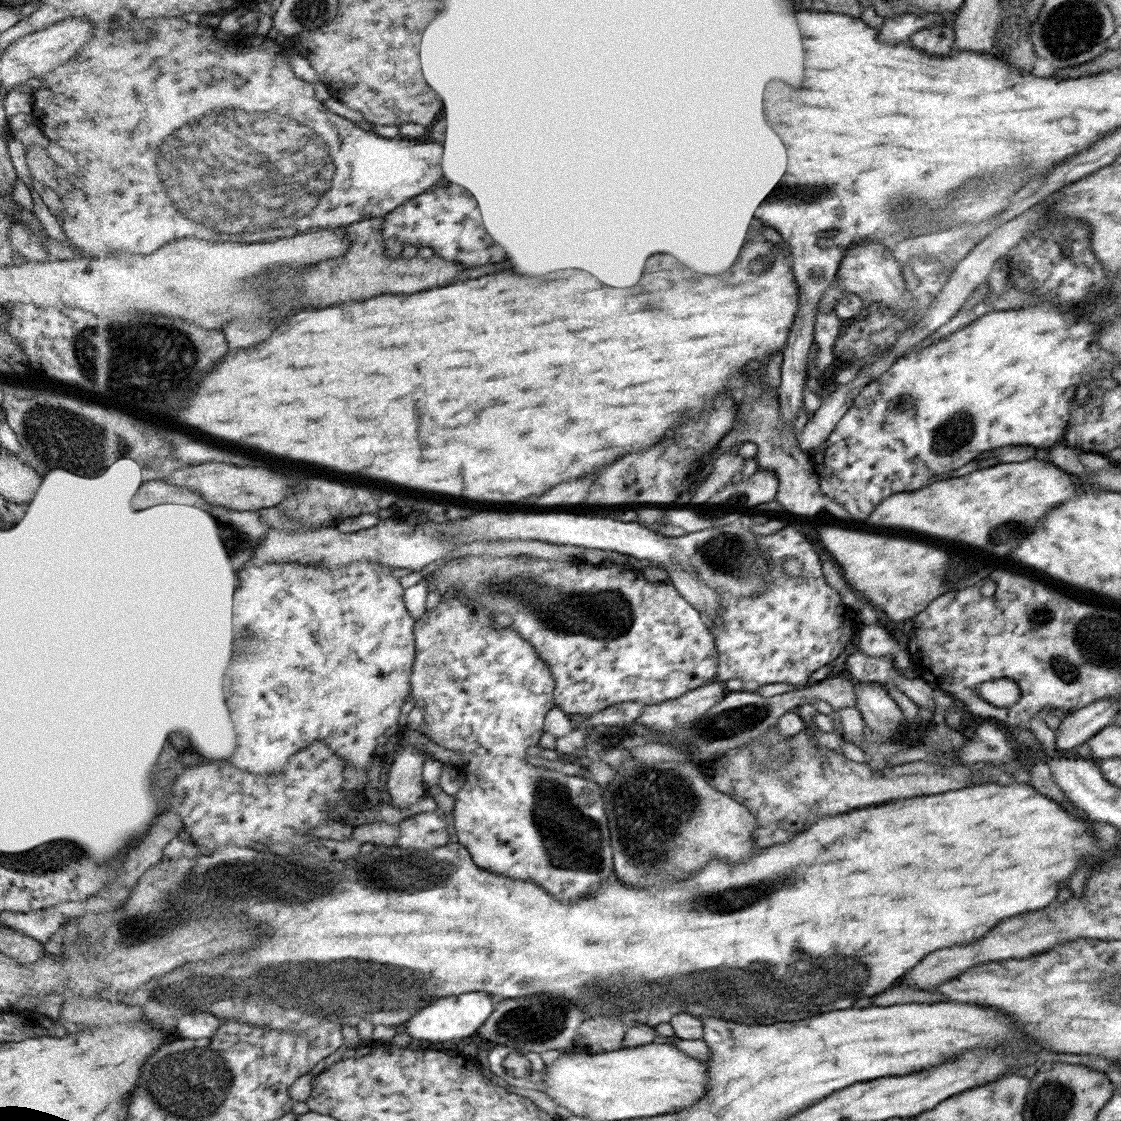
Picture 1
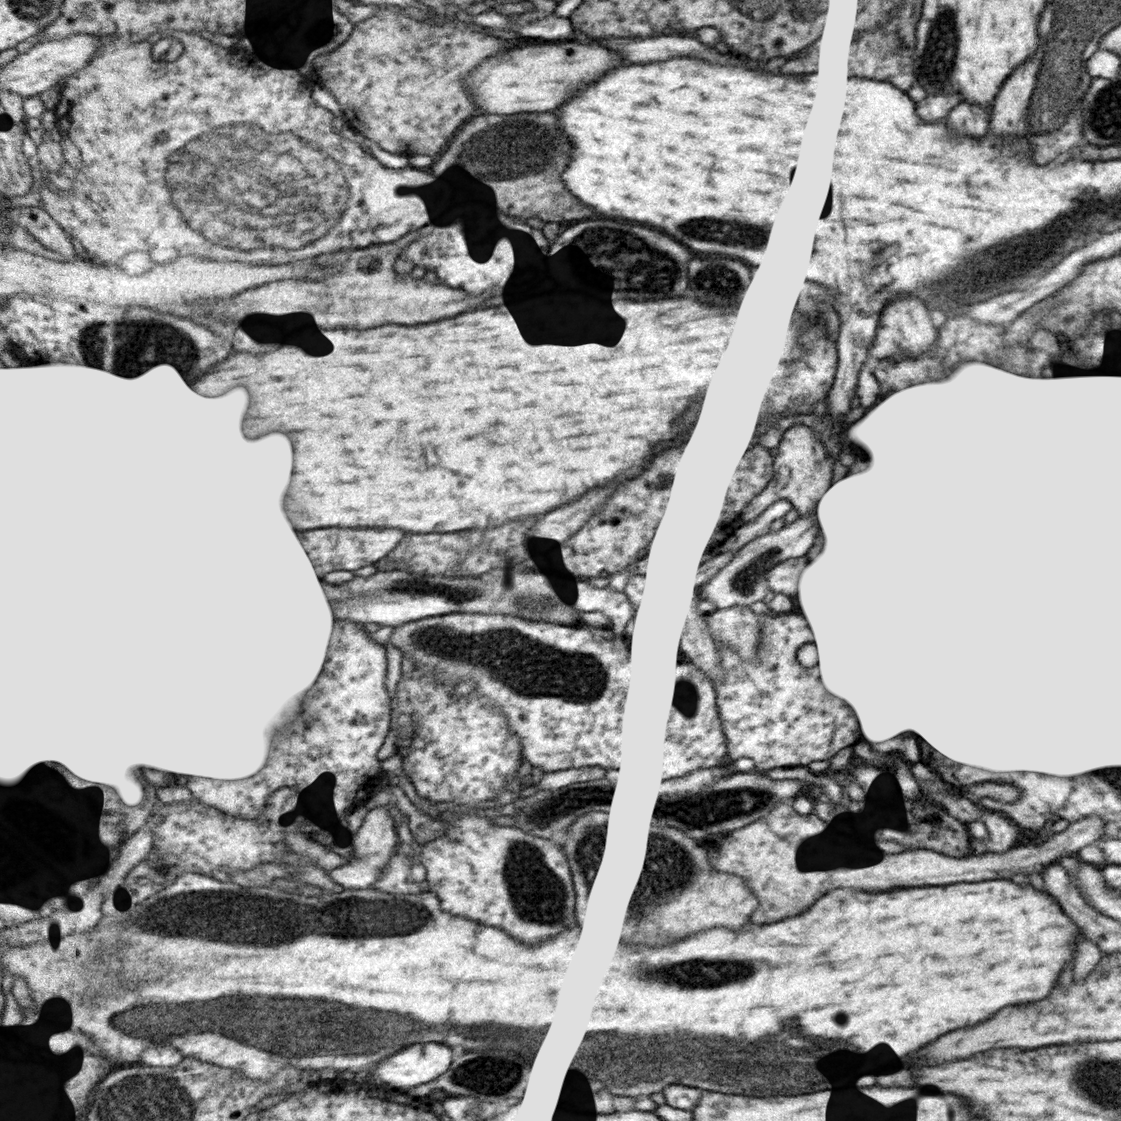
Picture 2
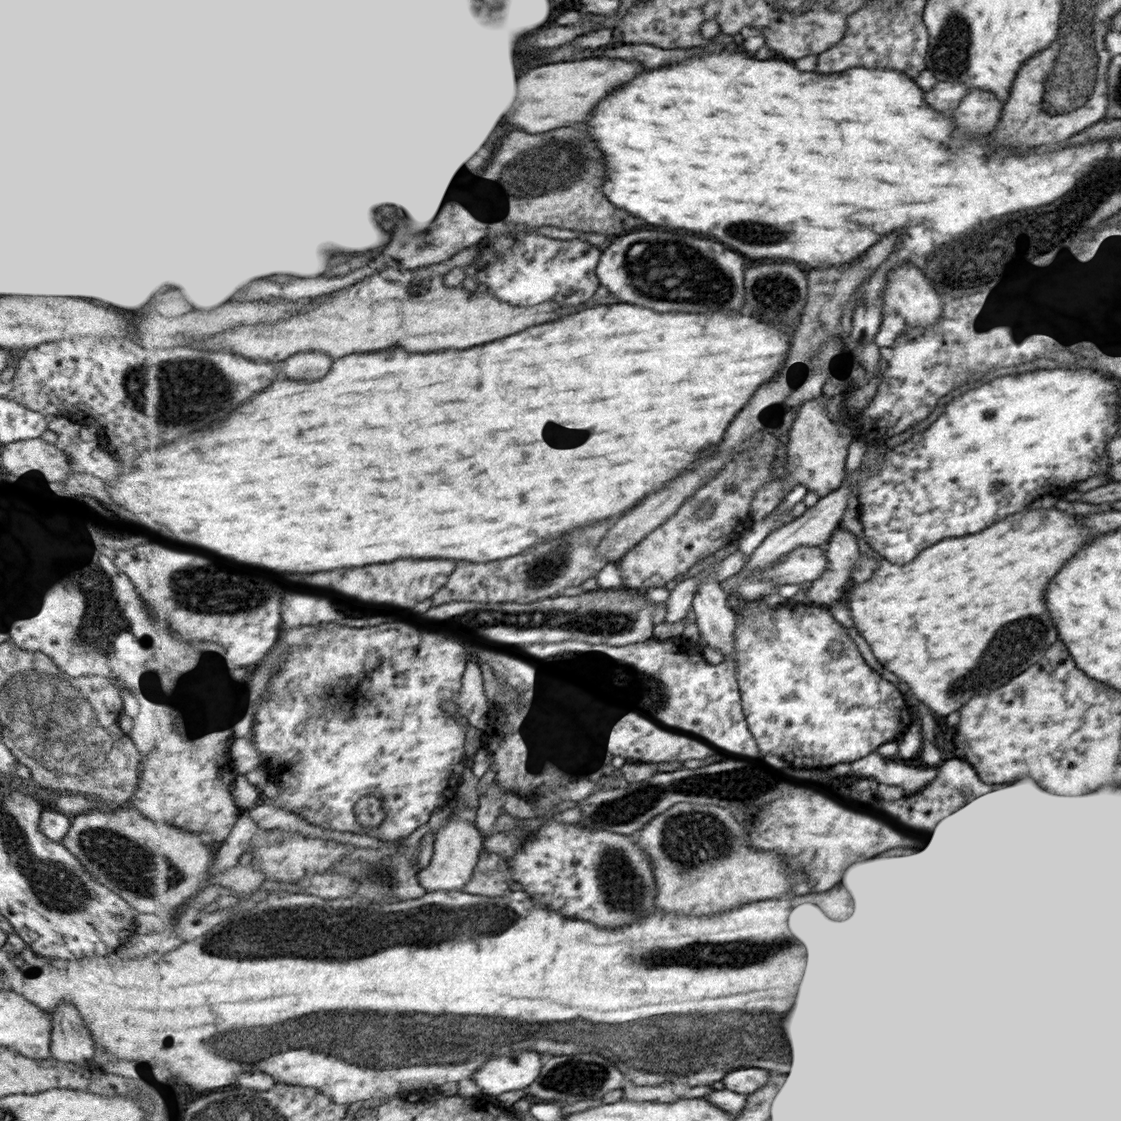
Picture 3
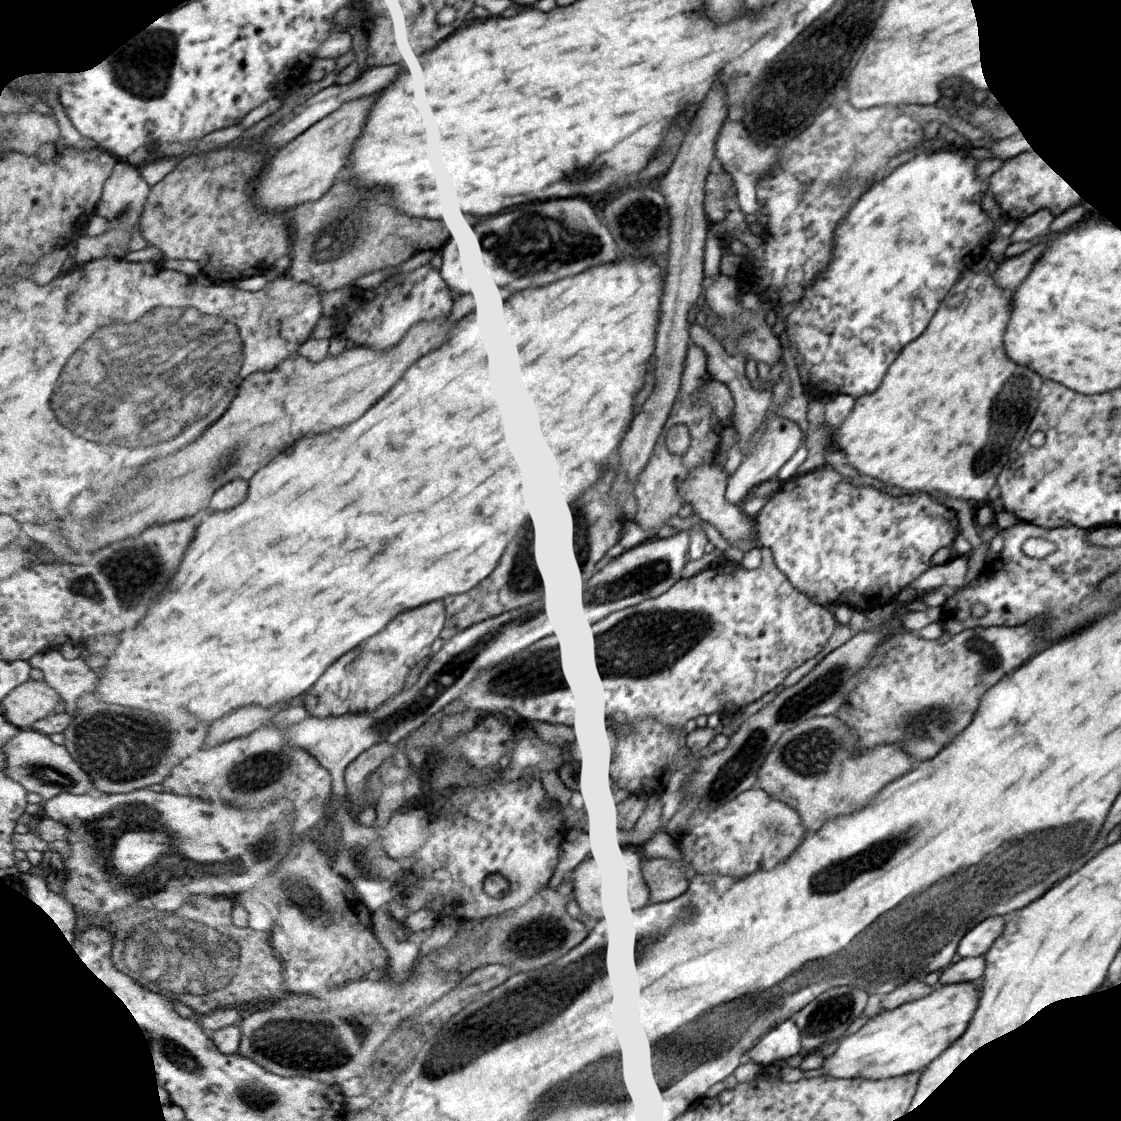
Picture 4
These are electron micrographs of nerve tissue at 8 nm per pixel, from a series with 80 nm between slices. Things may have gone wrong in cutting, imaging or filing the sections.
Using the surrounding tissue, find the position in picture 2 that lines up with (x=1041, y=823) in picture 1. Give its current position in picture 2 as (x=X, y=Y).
(x=1047, y=920)

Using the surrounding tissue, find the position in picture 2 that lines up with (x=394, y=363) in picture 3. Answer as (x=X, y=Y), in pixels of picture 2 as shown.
(x=347, y=338)

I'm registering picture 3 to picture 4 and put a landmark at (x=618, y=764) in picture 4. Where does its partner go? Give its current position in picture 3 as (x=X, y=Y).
(x=509, y=747)

